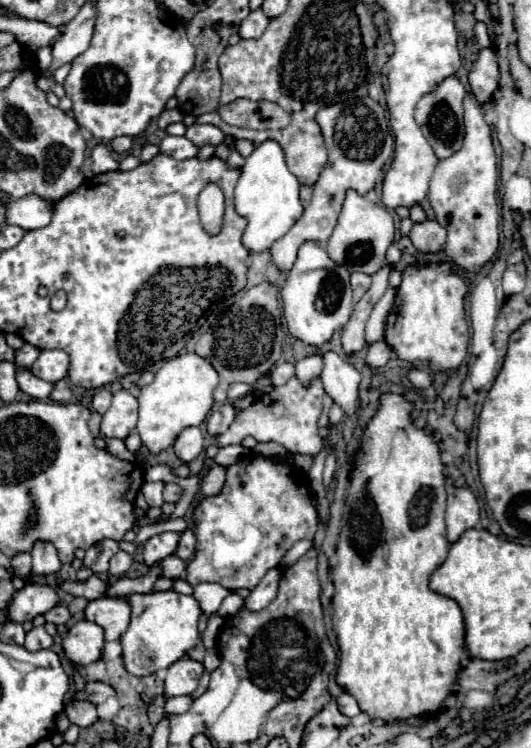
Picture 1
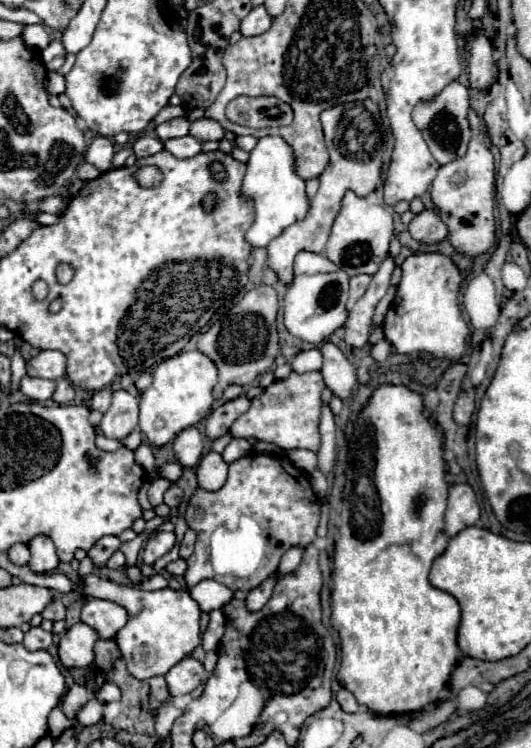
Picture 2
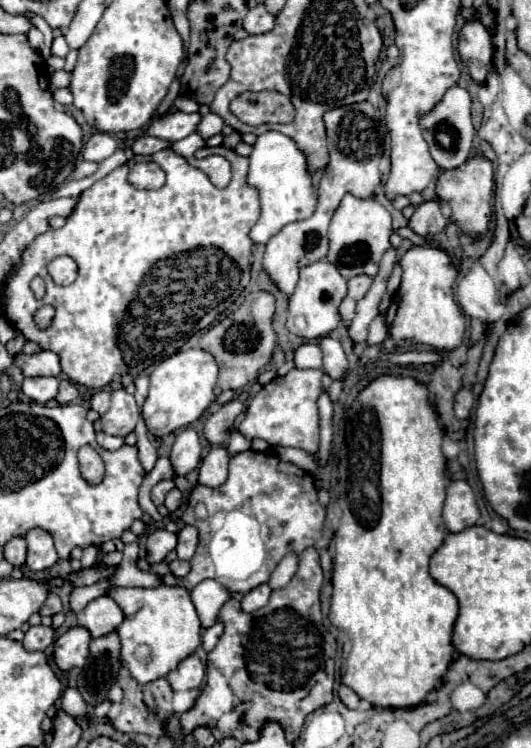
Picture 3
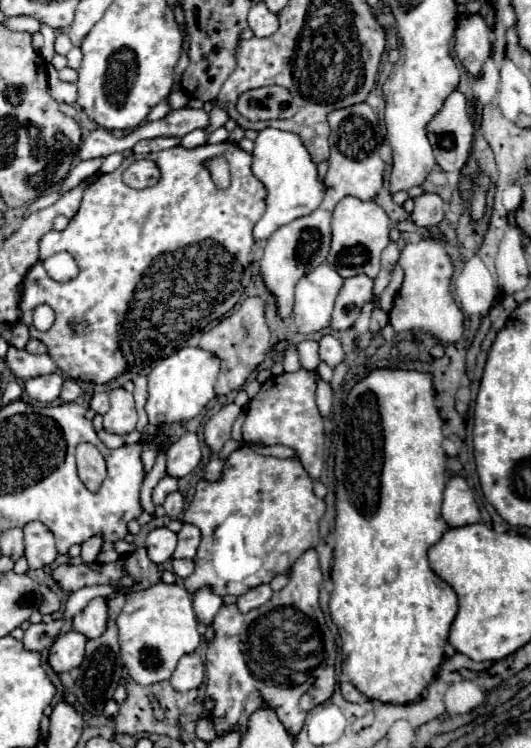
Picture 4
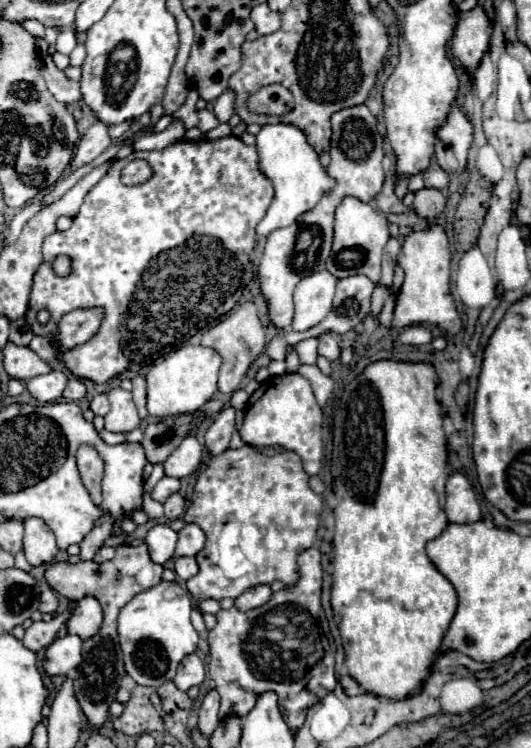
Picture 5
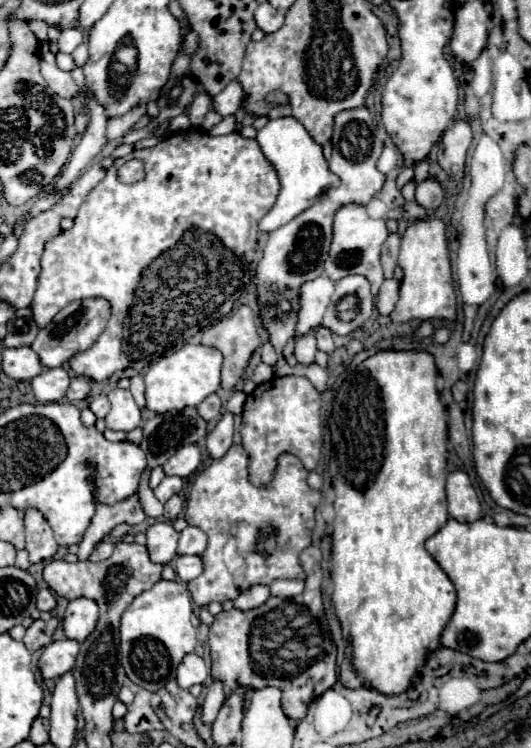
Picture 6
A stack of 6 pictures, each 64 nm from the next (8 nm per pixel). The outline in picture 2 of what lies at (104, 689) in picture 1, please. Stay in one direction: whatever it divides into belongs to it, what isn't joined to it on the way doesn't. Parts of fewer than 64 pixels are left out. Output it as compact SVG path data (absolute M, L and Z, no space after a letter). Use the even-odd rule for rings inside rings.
M106 682L102 686L102 690L96 694L98 700L102 702L114 702L114 700L120 700L120 688L114 684L114 682Z

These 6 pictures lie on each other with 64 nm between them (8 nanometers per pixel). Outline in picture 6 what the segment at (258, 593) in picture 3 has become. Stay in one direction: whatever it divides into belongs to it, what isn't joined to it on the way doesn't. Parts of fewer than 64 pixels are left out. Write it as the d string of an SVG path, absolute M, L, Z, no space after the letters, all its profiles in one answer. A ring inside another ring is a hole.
M252 586L252 588L248 588L244 594L240 594L234 600L234 608L238 608L238 610L252 610L256 606L262 606L268 598L270 598L268 586Z

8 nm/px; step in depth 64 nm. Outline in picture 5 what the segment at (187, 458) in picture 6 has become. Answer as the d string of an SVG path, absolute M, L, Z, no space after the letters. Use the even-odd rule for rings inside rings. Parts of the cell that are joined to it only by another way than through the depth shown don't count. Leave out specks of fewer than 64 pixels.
M188 436L164 462L166 476L184 478L195 472L202 462L202 445L194 436Z

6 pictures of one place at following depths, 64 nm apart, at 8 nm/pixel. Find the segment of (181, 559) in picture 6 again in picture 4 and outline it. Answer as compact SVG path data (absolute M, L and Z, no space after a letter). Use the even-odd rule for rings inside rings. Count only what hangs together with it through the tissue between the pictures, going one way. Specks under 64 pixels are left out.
M174 560L174 574L180 578L188 578L194 570L194 562L192 560Z

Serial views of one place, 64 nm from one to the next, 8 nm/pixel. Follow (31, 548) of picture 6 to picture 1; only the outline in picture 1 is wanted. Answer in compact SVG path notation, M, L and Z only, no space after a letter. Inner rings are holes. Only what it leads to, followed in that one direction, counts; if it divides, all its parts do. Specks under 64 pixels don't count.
M36 542L32 548L32 574L34 576L48 576L58 572L60 560L56 548L50 542Z

